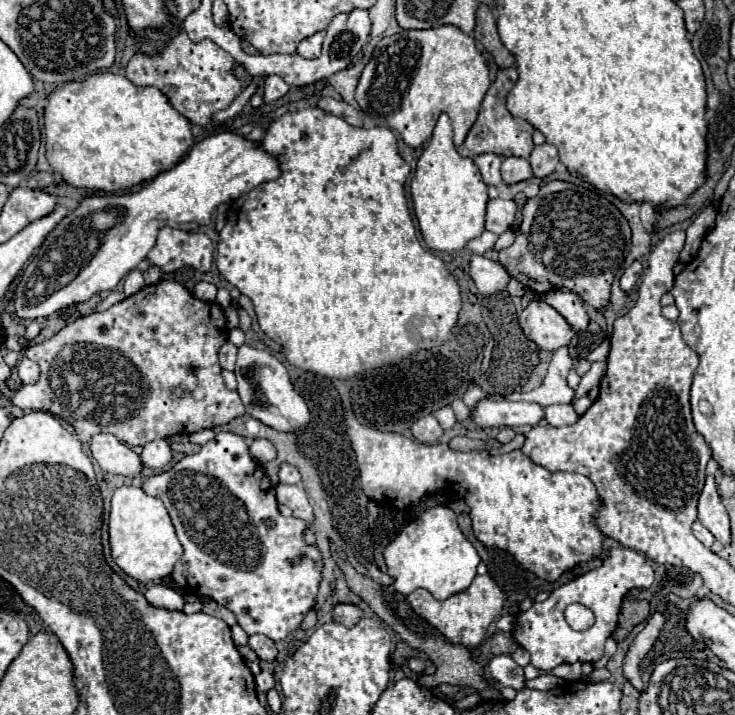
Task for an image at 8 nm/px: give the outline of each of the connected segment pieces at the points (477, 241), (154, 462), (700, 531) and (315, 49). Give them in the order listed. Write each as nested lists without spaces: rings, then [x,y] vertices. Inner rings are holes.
[[[484,230],[484,232],[482,232],[482,236],[478,236],[478,238],[474,238],[474,240],[470,240],[470,242],[468,242],[468,250],[470,250],[470,252],[474,252],[474,254],[486,254],[488,250],[492,250],[492,248],[494,248],[496,238],[498,238],[496,234],[492,234],[492,232]]]
[[[154,440],[144,446],[140,460],[142,460],[142,466],[148,466],[148,468],[164,468],[172,460],[172,450],[166,440]]]
[[[698,520],[692,524],[692,532],[694,532],[694,536],[696,536],[704,546],[708,546],[708,548],[710,548],[710,546],[714,544],[714,536],[712,536],[712,534],[710,534],[710,530],[706,530]]]
[[[316,32],[314,36],[310,38],[304,38],[300,44],[298,44],[298,54],[304,56],[304,58],[316,58],[320,56],[320,48],[322,48],[322,42],[324,42],[324,36],[326,32]]]

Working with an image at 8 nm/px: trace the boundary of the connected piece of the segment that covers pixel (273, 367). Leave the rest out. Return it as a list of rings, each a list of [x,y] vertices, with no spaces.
[[[242,344],[238,348],[236,380],[238,380],[238,394],[246,406],[246,414],[250,414],[252,418],[258,418],[262,424],[280,432],[290,432],[304,426],[310,420],[308,406],[304,398],[294,390],[288,370],[270,352],[256,350],[252,346]]]

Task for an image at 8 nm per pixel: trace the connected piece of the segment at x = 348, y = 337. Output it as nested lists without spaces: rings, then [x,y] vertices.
[[[304,108],[286,112],[274,120],[260,140],[260,148],[278,158],[282,174],[274,182],[264,182],[232,202],[226,226],[218,234],[216,266],[232,286],[236,286],[244,296],[252,300],[262,332],[282,346],[288,362],[326,378],[352,378],[354,374],[402,360],[422,348],[434,348],[448,340],[462,306],[460,290],[454,276],[450,276],[450,272],[444,268],[444,262],[438,256],[428,254],[416,238],[404,192],[404,182],[410,174],[410,166],[400,158],[394,134],[388,128],[354,128],[342,118],[326,114],[320,108]]]

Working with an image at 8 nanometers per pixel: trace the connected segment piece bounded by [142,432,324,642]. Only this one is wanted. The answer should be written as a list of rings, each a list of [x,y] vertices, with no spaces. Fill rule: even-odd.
[[[230,432],[216,434],[216,438],[206,442],[198,454],[184,456],[168,472],[146,478],[142,490],[164,502],[176,528],[176,536],[184,546],[184,554],[172,570],[172,580],[180,590],[208,596],[234,612],[248,636],[264,634],[278,642],[300,630],[302,620],[316,606],[324,570],[322,554],[316,544],[304,540],[304,532],[308,530],[306,522],[294,516],[284,518],[280,514],[274,488],[264,470],[260,470],[260,464],[252,460],[242,436]]]

